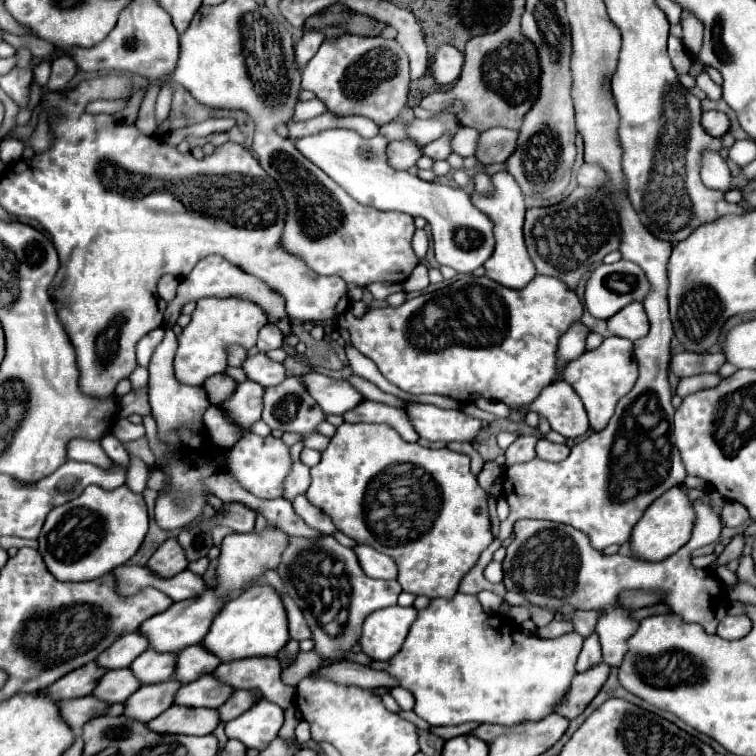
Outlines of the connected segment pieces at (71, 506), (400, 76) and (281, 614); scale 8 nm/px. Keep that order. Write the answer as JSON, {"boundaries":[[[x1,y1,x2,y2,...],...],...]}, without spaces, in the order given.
{"boundaries":[[[92,485,86,487,80,497,48,513,38,541,44,563,56,579,90,581,114,571,134,557,146,533,148,511,140,493,132,493,126,485,112,491]],[[344,35,334,41,324,41,302,73,302,89,312,91,328,111,336,115,364,113,362,117,372,119,376,125,386,125,396,119,408,101,408,85,410,67,404,49,396,39,384,39,380,35]],[[260,583,226,603,226,607,214,619,202,645,220,657,222,663,226,663,246,657,274,657,288,643,288,639,288,617,282,595,272,585]]]}

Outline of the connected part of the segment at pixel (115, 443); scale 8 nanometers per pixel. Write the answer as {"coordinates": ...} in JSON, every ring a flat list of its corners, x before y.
{"coordinates":[[106,435,106,437,102,437,102,449,106,451,106,455,114,461,114,463,118,463,118,465,124,465,124,469,128,469,128,465,130,465,130,457,128,457,128,453,126,453,126,449,124,449,124,443,120,443,114,435]]}

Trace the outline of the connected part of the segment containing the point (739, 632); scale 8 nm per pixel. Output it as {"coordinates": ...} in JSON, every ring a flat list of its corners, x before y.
{"coordinates":[[726,615,724,621,720,621,720,625,718,625,718,635,722,639,742,639,746,633,750,633,750,619,748,617]]}

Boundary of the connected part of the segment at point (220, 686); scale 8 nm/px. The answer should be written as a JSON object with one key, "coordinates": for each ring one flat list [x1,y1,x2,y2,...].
{"coordinates":[[206,673,204,677,198,677,196,681,184,685,176,693,176,705,186,707,220,707,228,697,232,697,234,689,230,685,224,685,220,679,214,677,214,673]]}

